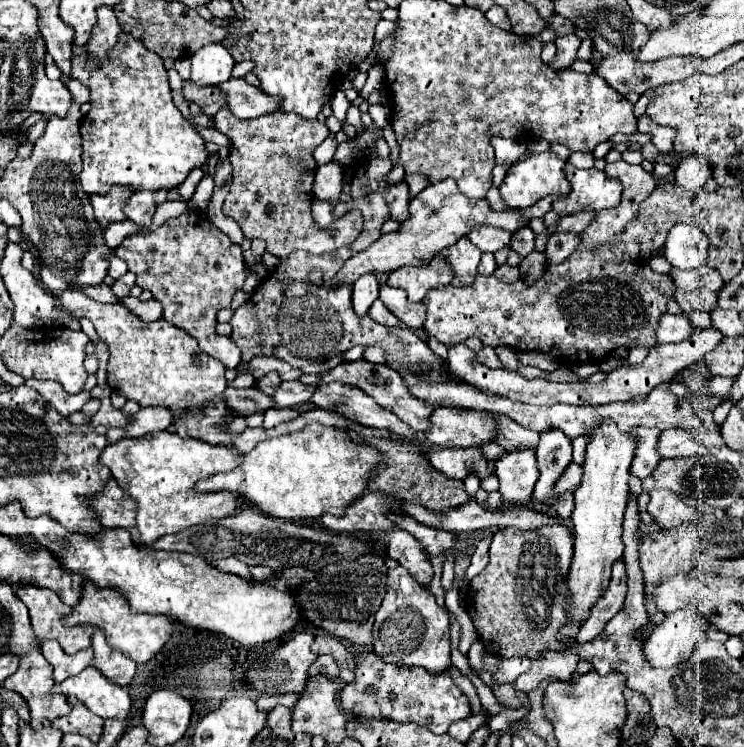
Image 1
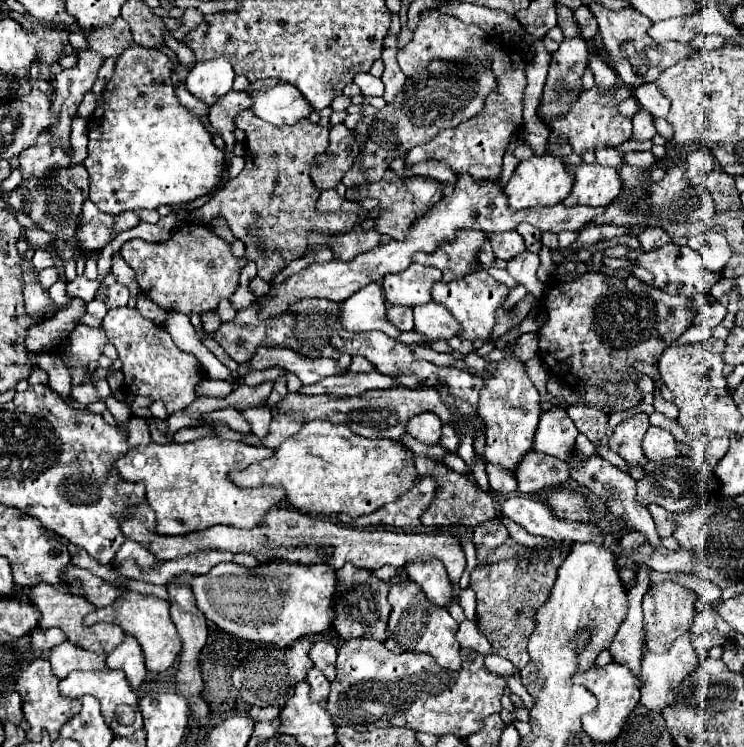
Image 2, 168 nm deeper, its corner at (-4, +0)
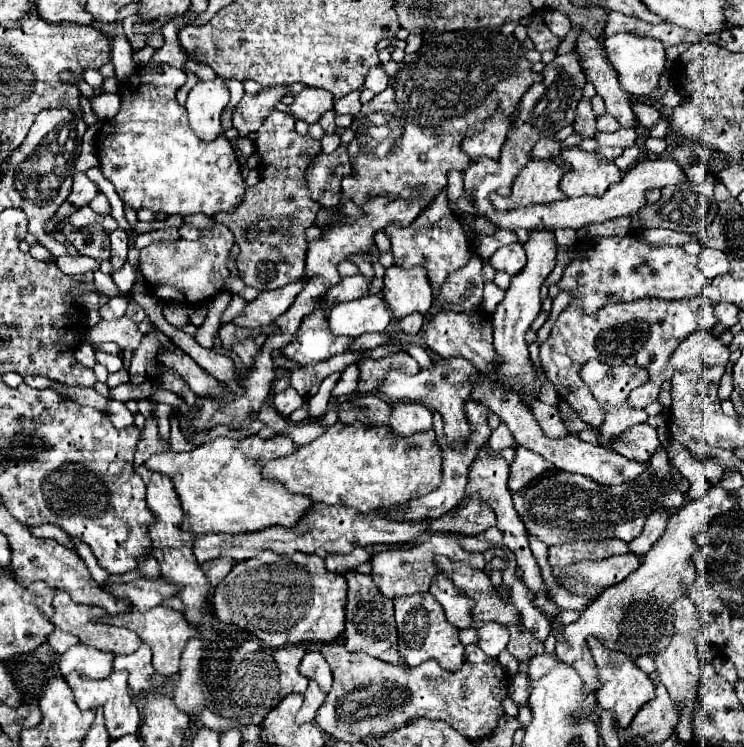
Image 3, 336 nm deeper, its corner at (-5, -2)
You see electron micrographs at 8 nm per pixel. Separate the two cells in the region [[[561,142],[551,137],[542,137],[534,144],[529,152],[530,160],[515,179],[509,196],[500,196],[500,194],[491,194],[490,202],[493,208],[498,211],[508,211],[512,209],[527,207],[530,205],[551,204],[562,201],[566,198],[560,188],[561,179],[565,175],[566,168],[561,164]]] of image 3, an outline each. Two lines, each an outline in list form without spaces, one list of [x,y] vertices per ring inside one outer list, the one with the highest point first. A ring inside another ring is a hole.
[[[553,136],[542,137],[529,152],[530,160],[559,160],[561,147],[561,142],[554,139]]]
[[[529,160],[512,185],[509,196],[491,194],[490,202],[498,211],[551,204],[566,198],[560,188],[566,168],[559,160]]]

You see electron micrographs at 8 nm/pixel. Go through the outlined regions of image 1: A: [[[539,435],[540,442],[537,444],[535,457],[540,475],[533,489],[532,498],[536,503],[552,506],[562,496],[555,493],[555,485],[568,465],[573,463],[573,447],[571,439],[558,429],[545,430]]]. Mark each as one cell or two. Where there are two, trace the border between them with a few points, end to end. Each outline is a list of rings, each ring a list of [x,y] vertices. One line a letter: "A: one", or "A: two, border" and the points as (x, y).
A: one

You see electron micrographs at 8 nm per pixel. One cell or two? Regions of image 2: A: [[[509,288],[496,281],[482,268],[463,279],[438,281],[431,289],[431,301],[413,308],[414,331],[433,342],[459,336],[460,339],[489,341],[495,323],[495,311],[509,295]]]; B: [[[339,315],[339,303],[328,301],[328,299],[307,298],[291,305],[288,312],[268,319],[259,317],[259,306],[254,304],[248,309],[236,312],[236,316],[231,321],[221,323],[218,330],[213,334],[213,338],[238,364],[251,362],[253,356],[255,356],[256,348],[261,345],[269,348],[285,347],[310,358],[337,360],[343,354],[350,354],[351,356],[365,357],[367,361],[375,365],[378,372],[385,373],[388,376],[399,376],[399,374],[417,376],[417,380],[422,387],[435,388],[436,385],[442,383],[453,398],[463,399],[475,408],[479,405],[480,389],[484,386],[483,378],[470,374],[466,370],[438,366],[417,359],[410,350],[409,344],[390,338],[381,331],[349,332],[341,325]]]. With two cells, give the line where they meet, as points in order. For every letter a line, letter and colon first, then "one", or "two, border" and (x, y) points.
A: two, border (431, 300), (441, 304), (459, 322), (460, 331), (458, 335)
B: one

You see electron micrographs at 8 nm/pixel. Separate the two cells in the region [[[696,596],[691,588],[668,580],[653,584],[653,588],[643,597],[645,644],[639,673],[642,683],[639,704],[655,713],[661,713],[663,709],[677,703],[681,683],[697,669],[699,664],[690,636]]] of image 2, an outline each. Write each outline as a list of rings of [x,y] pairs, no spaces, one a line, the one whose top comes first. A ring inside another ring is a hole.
[[[668,580],[653,584],[653,588],[643,597],[643,622],[644,622],[644,651],[653,653],[667,653],[672,642],[677,637],[690,635],[692,619],[695,615],[694,599],[696,593],[691,588],[680,583]]]
[[[689,634],[677,637],[667,653],[644,651],[639,673],[642,683],[639,704],[655,713],[661,713],[663,709],[672,707],[677,703],[677,694],[681,683],[692,674],[693,670],[697,669],[698,664],[699,659]]]

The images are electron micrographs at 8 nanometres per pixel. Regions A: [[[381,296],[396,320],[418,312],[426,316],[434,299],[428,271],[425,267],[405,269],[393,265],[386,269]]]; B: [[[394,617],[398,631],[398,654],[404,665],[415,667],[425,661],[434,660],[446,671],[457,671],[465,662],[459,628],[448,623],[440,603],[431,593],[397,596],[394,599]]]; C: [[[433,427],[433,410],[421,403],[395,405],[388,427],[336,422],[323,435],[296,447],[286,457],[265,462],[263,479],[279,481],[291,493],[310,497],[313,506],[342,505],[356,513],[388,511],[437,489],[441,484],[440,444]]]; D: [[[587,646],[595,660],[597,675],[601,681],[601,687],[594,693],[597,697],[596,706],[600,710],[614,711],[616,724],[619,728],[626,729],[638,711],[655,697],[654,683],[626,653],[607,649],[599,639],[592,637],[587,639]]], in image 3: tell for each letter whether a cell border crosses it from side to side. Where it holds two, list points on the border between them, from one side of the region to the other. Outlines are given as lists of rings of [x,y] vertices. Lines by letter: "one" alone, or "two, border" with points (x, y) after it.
A: one
B: one
C: two, border (390, 426), (389, 428), (394, 433), (405, 436), (431, 430)
D: one

